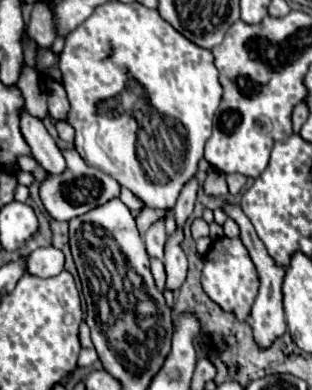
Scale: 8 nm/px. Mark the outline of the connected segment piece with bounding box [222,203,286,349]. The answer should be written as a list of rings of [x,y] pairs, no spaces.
[[[224,203],[222,211],[234,219],[240,227],[240,233],[242,233],[242,243],[246,245],[246,249],[250,251],[250,257],[258,269],[258,275],[260,275],[260,291],[258,291],[258,299],[254,301],[254,307],[252,307],[252,331],[254,331],[254,341],[260,349],[268,349],[276,339],[280,339],[284,333],[286,333],[286,321],[284,321],[284,309],[282,309],[282,279],[284,279],[284,269],[274,265],[274,261],[270,259],[270,255],[266,253],[266,249],[262,247],[262,241],[258,239],[250,219],[244,215],[244,211],[240,209],[240,205],[236,203]]]

